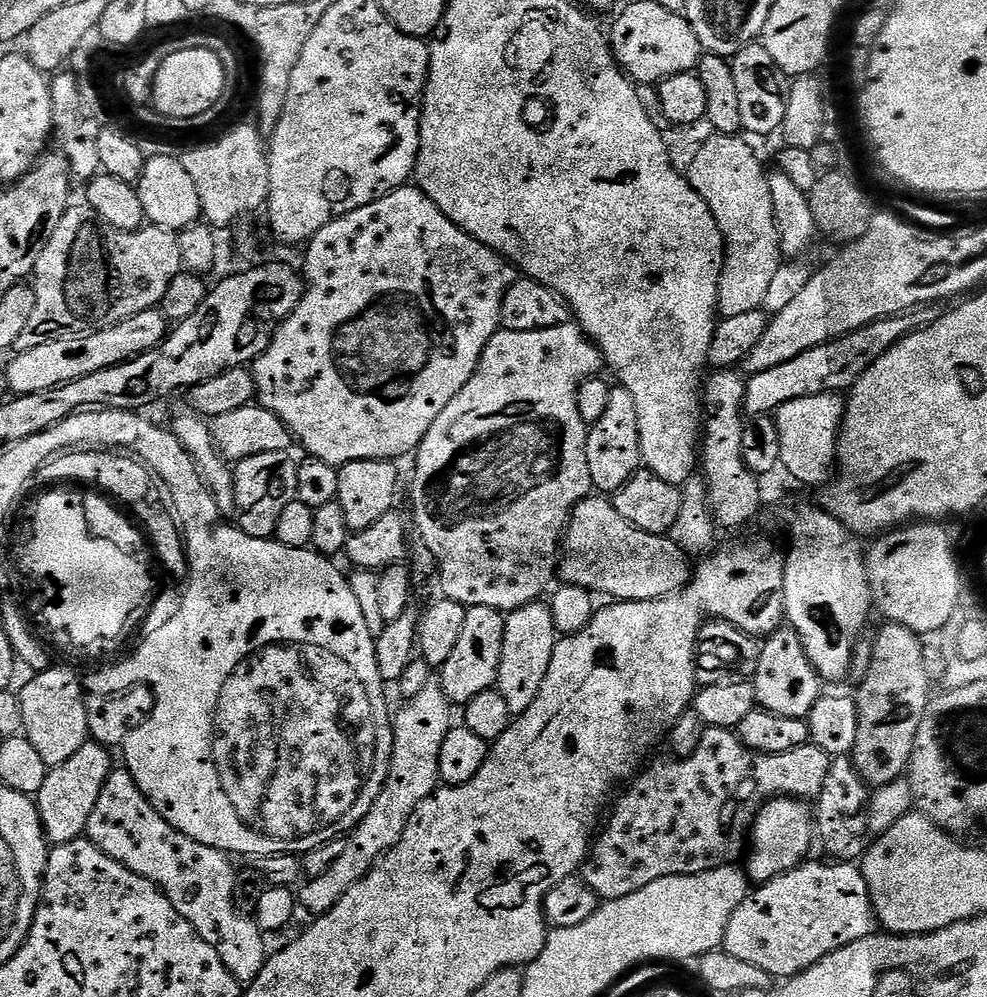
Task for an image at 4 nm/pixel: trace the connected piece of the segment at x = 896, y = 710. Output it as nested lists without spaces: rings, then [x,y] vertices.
[[[885,623],[877,634],[869,672],[858,684],[860,693],[854,696],[858,706],[858,738],[854,738],[850,753],[856,773],[869,786],[901,779],[912,761],[914,738],[922,714],[928,712],[931,688],[934,688],[926,674],[924,645],[917,633],[901,624]]]

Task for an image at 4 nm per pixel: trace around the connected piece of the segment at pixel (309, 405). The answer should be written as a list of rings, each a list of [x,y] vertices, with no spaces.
[[[415,186],[395,188],[390,194],[350,214],[336,217],[312,236],[303,252],[302,275],[306,287],[302,302],[298,302],[294,311],[276,327],[268,349],[250,365],[259,404],[282,418],[282,422],[292,432],[295,443],[301,444],[313,460],[343,466],[355,460],[396,462],[399,456],[407,452],[415,453],[438,414],[450,405],[450,400],[475,374],[487,343],[496,332],[501,331],[502,302],[510,286],[518,279],[517,269],[497,252],[462,231],[453,220],[446,218],[446,214],[442,214],[442,210],[430,202],[424,191]]]

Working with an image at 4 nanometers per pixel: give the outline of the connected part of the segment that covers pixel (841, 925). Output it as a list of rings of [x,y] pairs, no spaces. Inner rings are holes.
[[[805,862],[753,887],[726,926],[723,951],[766,970],[773,978],[791,978],[822,958],[873,935],[878,921],[863,871],[852,862]]]

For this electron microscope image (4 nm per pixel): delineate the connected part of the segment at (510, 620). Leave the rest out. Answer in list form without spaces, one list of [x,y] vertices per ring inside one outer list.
[[[547,603],[527,604],[507,613],[502,640],[502,662],[498,666],[498,678],[494,685],[497,692],[506,698],[513,717],[530,710],[530,702],[538,698],[542,682],[546,682],[546,670],[550,670],[550,658],[554,658],[554,646],[558,639],[556,622]]]

